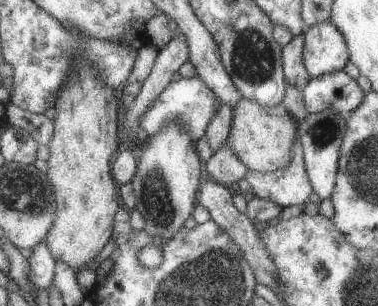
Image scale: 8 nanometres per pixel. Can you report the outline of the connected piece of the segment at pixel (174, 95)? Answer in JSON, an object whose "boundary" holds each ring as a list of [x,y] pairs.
{"boundary":[[[197,75],[191,79],[180,79],[178,82],[171,81],[163,92],[150,104],[149,108],[139,119],[143,135],[154,135],[160,131],[167,121],[173,119],[186,128],[190,137],[196,142],[206,136],[206,128],[209,121],[215,116],[219,104],[215,93]]]}

